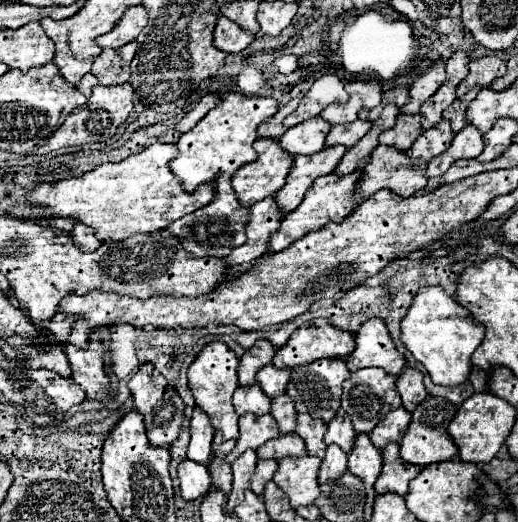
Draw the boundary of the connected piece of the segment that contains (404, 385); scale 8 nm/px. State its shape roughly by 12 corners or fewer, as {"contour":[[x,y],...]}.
{"contour":[[409,366],[397,378],[403,408],[427,398],[423,374]]}

